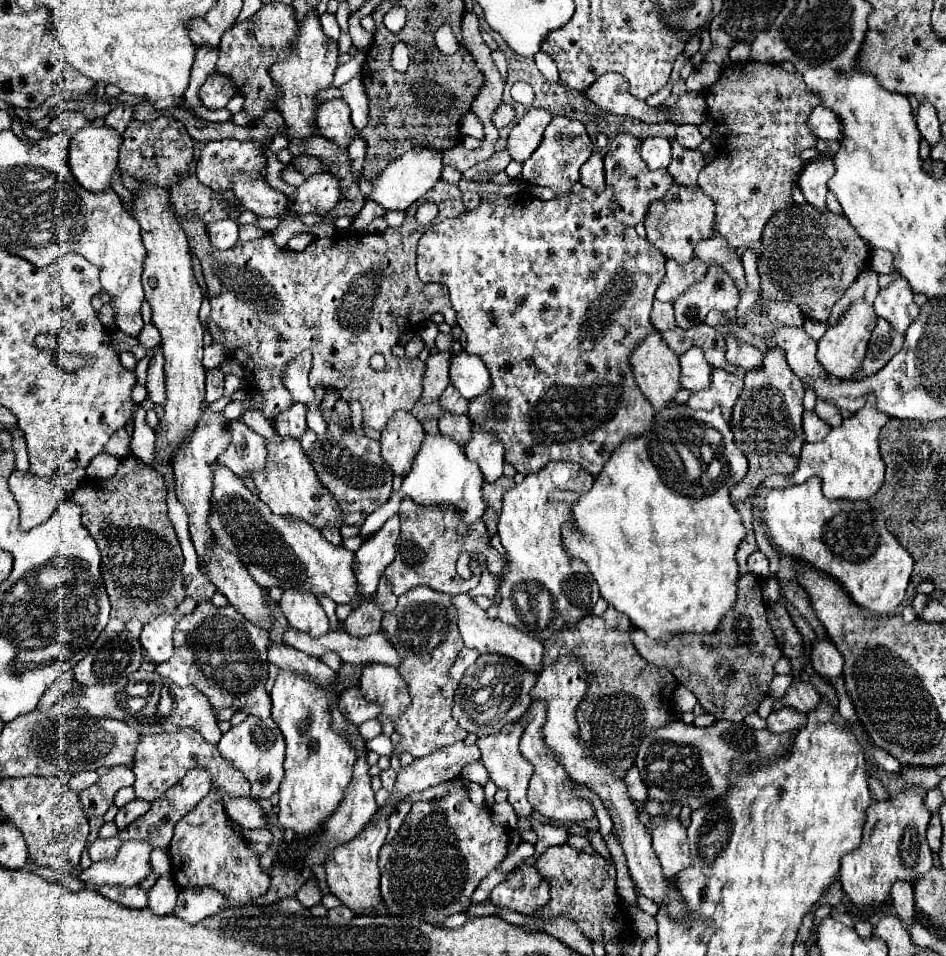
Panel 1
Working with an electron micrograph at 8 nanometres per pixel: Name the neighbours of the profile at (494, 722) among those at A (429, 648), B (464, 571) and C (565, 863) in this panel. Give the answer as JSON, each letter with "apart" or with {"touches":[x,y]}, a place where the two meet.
{"A":{"touches":[453,715]},"B":"apart","C":"apart"}

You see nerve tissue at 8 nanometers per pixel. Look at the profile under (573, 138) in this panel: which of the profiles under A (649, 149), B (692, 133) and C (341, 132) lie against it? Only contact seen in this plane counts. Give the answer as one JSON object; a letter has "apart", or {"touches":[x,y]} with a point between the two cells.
{"A":"apart","B":"apart","C":"apart"}

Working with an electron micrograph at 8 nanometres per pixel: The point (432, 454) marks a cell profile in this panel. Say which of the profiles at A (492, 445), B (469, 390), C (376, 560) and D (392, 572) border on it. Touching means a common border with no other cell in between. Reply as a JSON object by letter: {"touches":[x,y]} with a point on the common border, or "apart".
{"A":{"touches":[473,461]},"B":"apart","C":{"touches":[381,526]},"D":{"touches":[442,505]}}

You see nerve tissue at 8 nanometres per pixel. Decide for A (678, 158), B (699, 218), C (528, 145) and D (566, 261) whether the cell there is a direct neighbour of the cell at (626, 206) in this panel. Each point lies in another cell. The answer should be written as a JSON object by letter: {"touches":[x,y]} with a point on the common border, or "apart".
{"A":{"touches":[670,174]},"B":{"touches":[656,200]},"C":"apart","D":{"touches":[612,209]}}

